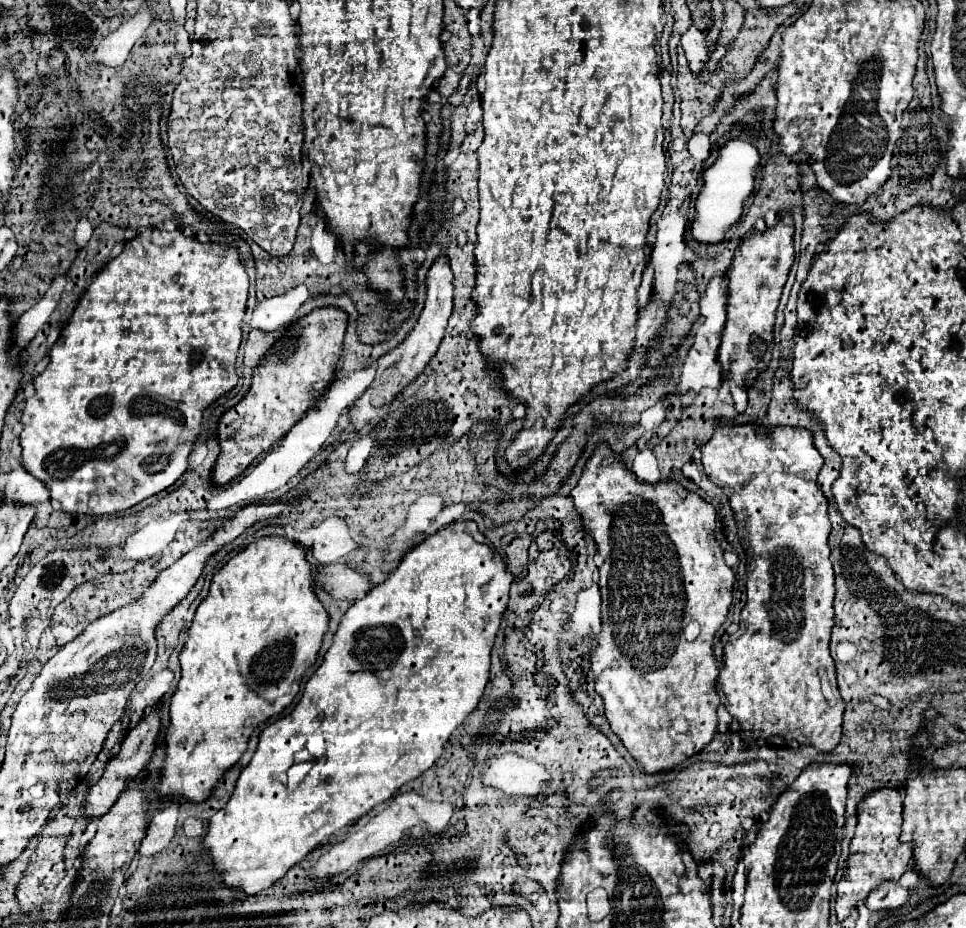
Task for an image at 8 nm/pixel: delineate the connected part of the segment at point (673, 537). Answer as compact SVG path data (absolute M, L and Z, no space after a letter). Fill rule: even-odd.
M599 443L595 447L593 455L589 457L589 461L583 469L583 475L579 477L577 485L571 491L571 497L575 499L575 509L583 519L585 531L593 537L593 541L597 543L597 553L603 557L603 565L599 567L599 573L601 573L599 587L601 587L601 595L603 595L603 607L601 607L603 623L601 623L599 635L593 639L593 651L591 651L591 671L595 675L595 691L603 697L605 717L607 717L613 733L623 741L627 751L643 765L643 771L645 773L657 773L657 771L673 769L685 757L699 753L713 739L713 735L717 731L719 695L717 695L715 683L717 683L717 677L719 677L719 669L717 669L717 663L715 663L715 657L713 657L713 635L727 619L727 611L729 611L729 605L731 605L731 591L733 591L733 583L735 583L735 575L725 565L723 549L715 539L717 511L711 503L707 503L699 495L687 491L685 487L681 487L673 479L657 481L657 483L639 481L635 477L635 473L629 469L629 465L623 461L623 457L617 455L609 447L609 443ZM693 621L699 623L701 631L693 641L687 641L685 639L685 627Z

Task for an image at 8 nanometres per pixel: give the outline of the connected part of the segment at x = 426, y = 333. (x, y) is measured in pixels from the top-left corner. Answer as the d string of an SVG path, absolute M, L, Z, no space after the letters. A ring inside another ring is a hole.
M441 255L441 257L435 259L431 269L427 271L427 277L425 277L425 305L419 313L419 319L417 319L415 327L409 331L405 341L401 341L391 353L387 353L379 359L379 369L377 369L377 375L373 379L373 383L351 407L351 427L349 429L353 433L365 435L369 431L369 427L377 425L387 415L387 409L389 409L391 401L399 393L403 393L403 389L409 383L413 383L417 379L417 375L425 369L425 365L435 355L435 351L437 351L437 347L443 339L447 319L451 317L451 309L453 309L453 271L449 267L449 259L445 255Z

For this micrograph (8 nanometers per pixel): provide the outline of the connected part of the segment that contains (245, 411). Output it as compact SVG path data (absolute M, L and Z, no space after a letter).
M319 307L309 315L297 319L269 349L267 355L261 357L259 365L253 369L253 379L247 395L229 411L225 411L217 423L217 439L221 453L211 471L211 485L221 487L241 475L261 453L269 451L275 443L283 439L283 435L305 415L305 411L319 399L319 395L329 387L333 375L337 371L337 363L343 355L343 337L347 331L347 313L339 307Z

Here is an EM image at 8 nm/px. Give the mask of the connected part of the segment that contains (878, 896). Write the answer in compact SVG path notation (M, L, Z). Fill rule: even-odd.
M889 879L889 883L881 883L881 887L877 887L877 891L869 893L869 899L865 901L865 905L871 911L899 909L901 905L905 905L907 897L909 897L907 889L903 889L899 881L891 881Z

